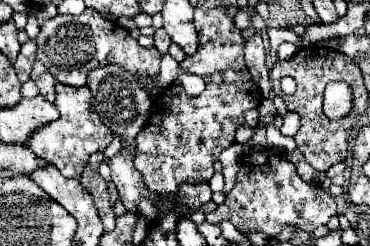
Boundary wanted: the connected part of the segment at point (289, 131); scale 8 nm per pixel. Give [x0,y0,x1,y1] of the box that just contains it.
[280,113,300,137]

